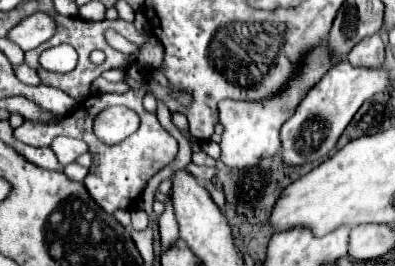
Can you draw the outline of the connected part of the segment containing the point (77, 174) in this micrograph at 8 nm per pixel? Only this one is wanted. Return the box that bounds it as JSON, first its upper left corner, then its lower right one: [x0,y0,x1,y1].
[64,162,88,182]

